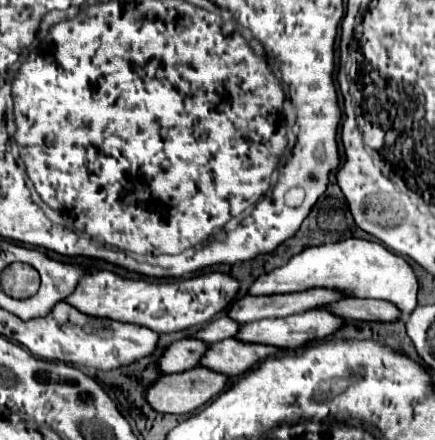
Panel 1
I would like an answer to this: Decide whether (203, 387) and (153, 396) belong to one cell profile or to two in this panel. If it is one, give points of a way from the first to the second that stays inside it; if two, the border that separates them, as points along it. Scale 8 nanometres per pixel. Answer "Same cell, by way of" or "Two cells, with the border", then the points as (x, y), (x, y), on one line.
Same cell, by way of (181, 395)

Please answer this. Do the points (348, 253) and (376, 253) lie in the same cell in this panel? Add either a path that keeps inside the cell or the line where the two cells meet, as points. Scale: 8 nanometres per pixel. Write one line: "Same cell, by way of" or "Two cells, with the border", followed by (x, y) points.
Same cell, by way of (362, 250)

